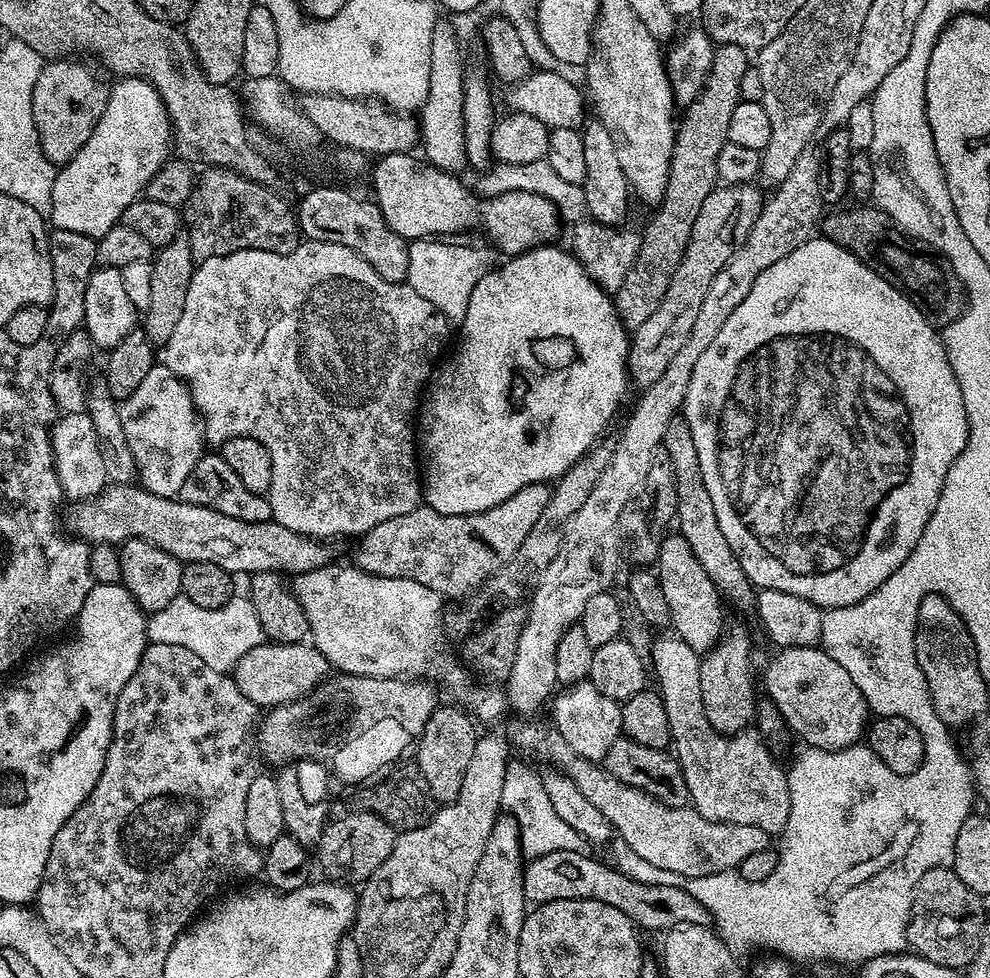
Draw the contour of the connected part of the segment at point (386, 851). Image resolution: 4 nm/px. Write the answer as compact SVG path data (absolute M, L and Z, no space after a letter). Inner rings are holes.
M349 811L349 816L341 820L325 823L324 832L320 836L318 851L320 864L329 881L349 886L363 885L371 878L374 870L390 858L390 850L394 850L394 842L398 835L397 829L391 828L382 818L373 812Z

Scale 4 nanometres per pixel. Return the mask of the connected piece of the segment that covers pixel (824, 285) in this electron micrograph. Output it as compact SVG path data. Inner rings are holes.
M823 238L808 239L802 246L790 250L786 258L778 258L774 266L766 266L766 270L758 274L754 286L750 286L750 294L746 294L746 298L742 298L742 303L738 305L738 310L734 310L734 314L726 318L726 322L714 337L714 342L710 342L702 358L698 358L698 362L695 363L694 372L690 374L690 384L686 386L682 415L684 421L690 426L690 435L693 436L694 447L698 450L698 466L702 466L702 478L706 478L706 490L710 490L710 499L714 501L714 514L718 514L718 526L722 526L722 534L726 534L726 542L730 542L730 550L734 550L748 579L757 589L786 590L786 594L798 594L798 598L806 598L814 602L821 610L849 608L862 602L862 598L874 594L874 590L878 590L878 586L882 586L882 582L886 582L886 578L890 578L890 574L894 574L894 570L898 570L898 566L906 562L910 550L918 546L918 538L922 538L922 530L926 530L926 522L930 522L930 514L934 512L934 506L938 506L940 491L946 482L946 474L950 466L958 458L958 454L962 454L968 441L966 406L962 406L962 390L958 390L958 378L954 378L954 370L948 361L941 333L933 328L932 323L920 313L918 306L914 306L914 302L907 296L894 290L890 282L886 282L858 258L842 250L842 246Z

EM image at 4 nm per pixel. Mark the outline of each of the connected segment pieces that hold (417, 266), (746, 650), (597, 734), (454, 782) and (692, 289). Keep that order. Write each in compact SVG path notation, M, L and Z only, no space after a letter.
M425 238L422 240L413 240L408 245L408 257L410 266L408 267L407 284L426 302L430 302L440 313L450 322L462 322L466 318L466 306L470 306L470 294L474 294L474 286L498 264L498 253L491 246L479 248L476 244L448 244L444 238Z
M730 626L715 647L701 657L699 689L702 693L702 710L706 710L710 726L725 736L745 731L756 715L758 702L754 698L751 654L752 642L747 632L738 626Z
M581 682L565 687L551 701L551 708L552 720L556 723L555 735L562 737L566 746L570 746L570 750L574 750L574 754L578 754L584 760L603 761L610 746L614 746L614 742L621 739L624 727L622 726L620 704L615 700L606 698L590 682Z
M436 707L414 748L415 767L420 769L422 778L426 778L426 786L430 786L430 794L436 802L451 802L456 799L456 795L462 790L462 778L466 778L466 766L470 766L470 757L474 755L478 739L477 725L473 717L461 708Z
M752 182L718 186L708 195L706 202L702 202L686 254L682 254L682 262L678 262L674 278L670 278L662 306L658 306L658 310L654 310L654 314L650 314L650 318L646 318L646 322L631 333L626 348L626 376L631 383L633 380L637 384L637 389L643 390L658 382L670 358L674 358L674 354L678 354L679 348L686 343L686 338L690 338L690 329L694 327L698 309L706 298L706 290L710 290L710 282L714 282L714 274L730 262L730 254L746 242L746 234L750 234L754 222L758 222L758 214L766 203L759 191L761 189Z

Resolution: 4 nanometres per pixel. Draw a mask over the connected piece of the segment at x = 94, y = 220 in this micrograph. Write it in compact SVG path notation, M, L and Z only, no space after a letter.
M136 76L119 77L116 84L112 84L108 93L106 110L103 111L102 118L94 128L94 133L90 134L90 139L75 154L68 164L63 165L56 174L54 187L51 190L51 210L48 213L49 221L55 229L77 231L78 234L86 234L87 237L94 237L97 240L104 237L117 223L123 219L124 212L133 201L135 201L146 189L149 181L158 173L164 163L169 159L174 144L172 135L172 124L169 122L168 112L161 96L148 80L138 79Z

